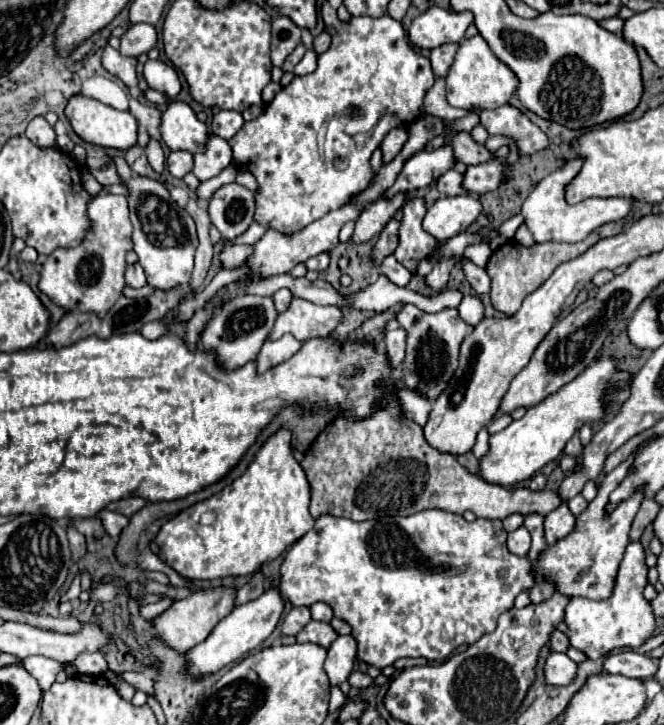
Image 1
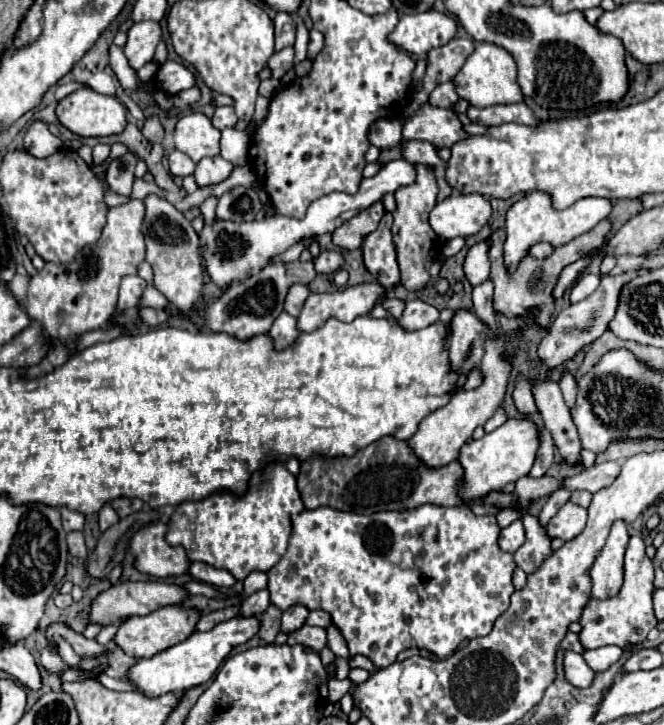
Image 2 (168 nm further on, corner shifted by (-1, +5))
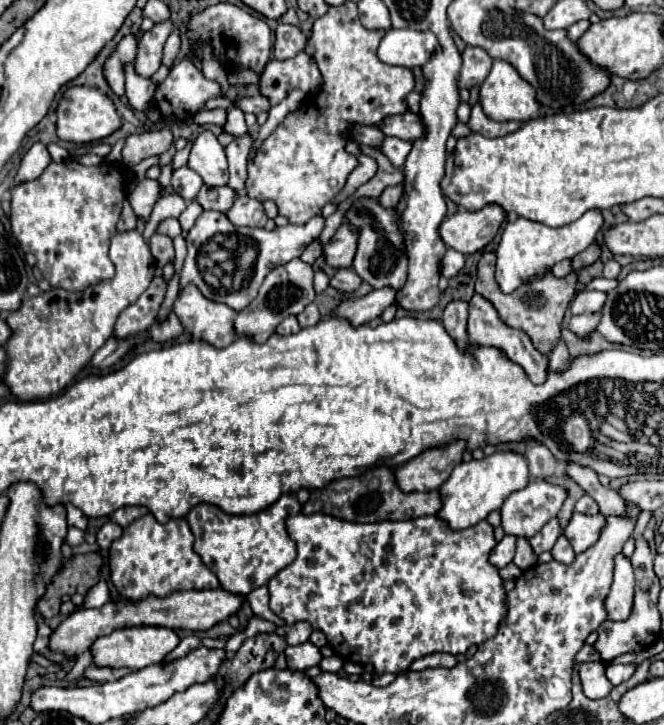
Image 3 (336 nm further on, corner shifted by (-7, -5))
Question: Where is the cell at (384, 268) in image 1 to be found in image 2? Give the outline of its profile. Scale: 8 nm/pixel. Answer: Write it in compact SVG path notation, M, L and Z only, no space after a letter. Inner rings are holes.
M386 212L386 216L380 220L380 226L370 236L366 236L366 240L362 244L364 264L366 264L368 272L382 286L400 284L400 270L398 270L398 262L396 262L390 226L392 226L392 214Z

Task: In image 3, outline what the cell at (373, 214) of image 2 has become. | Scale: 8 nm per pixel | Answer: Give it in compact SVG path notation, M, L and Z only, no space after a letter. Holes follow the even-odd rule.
M342 222L336 234L324 244L324 254L326 264L336 270L352 266L352 258L356 254L356 232L352 232L348 222Z

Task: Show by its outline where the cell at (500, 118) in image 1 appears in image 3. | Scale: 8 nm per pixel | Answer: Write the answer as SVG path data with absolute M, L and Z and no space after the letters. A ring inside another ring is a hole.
M476 102L476 104L472 106L472 116L470 116L470 122L468 122L468 128L470 128L472 132L484 134L484 136L488 136L488 138L496 138L496 136L510 134L512 130L518 130L520 126L522 126L522 122L514 122L514 120L510 120L510 122L494 122L494 120L490 120L490 118L484 114L480 102Z

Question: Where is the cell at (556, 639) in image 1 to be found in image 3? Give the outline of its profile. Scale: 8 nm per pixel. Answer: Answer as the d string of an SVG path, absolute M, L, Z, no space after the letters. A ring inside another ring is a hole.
M584 644L584 646L582 646L582 650L576 654L576 660L578 660L578 662L600 660L600 654L594 650L594 646L590 646L590 644Z

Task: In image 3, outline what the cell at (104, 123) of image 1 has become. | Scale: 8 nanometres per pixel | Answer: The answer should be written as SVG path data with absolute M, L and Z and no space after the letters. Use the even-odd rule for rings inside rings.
M72 86L64 92L64 98L58 102L56 108L56 134L60 140L76 142L76 144L88 144L106 138L114 130L120 128L122 120L116 114L116 108L112 100L106 94L100 94L96 88L90 86Z

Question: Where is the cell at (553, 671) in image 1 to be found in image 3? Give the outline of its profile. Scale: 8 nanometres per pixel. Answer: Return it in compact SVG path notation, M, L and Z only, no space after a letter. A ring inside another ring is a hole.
M584 662L580 664L580 678L582 678L582 688L588 698L604 698L610 694L614 688L610 680L604 674L606 664L604 662Z

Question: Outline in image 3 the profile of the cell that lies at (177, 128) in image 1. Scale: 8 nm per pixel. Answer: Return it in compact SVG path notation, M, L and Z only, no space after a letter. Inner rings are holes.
M208 130L194 140L188 166L198 172L204 184L210 188L228 184L228 162L224 146Z

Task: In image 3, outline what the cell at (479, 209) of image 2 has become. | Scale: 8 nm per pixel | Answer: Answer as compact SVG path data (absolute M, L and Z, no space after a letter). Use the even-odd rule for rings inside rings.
M488 204L478 212L460 208L442 222L440 236L446 246L462 252L464 256L474 254L492 242L504 222L504 216L506 212L496 204Z

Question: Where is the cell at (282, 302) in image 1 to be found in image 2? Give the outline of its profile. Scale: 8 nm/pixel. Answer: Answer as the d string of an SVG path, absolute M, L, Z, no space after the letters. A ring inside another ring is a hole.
M292 284L290 290L288 290L288 296L286 296L286 302L284 302L284 310L290 314L290 316L298 316L306 296L310 294L310 290L302 284Z

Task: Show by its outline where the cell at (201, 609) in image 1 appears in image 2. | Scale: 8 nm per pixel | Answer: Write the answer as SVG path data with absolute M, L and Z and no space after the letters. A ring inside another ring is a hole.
M182 604L164 606L146 616L132 616L130 620L126 620L126 624L122 624L120 630L116 632L114 642L130 656L150 658L150 656L164 652L166 648L186 640L196 630L196 624L200 618L202 618L202 612L198 608L186 608Z

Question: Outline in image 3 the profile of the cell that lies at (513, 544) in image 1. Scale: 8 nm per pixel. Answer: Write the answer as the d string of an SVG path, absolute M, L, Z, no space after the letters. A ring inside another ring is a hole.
M504 536L490 552L490 564L496 566L496 568L504 568L506 564L512 562L514 558L514 544L516 544L516 538L512 536Z

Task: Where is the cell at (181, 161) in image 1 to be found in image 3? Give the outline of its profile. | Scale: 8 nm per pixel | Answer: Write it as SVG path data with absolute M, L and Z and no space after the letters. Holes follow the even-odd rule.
M182 166L182 168L176 168L174 174L172 174L172 192L182 196L186 202L192 202L198 194L202 186L202 178L190 170L188 166Z

